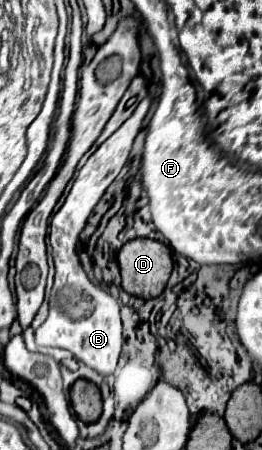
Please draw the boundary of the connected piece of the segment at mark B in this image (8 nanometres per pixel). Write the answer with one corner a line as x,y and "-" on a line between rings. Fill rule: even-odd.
145,97
135,113
107,139
103,141
97,151
87,159
87,163
77,171
77,177
73,181
73,187
63,203
63,207
53,215
49,225
49,243
53,247
53,261
55,261
55,283
49,297
49,317
45,323
35,331
37,345
43,347
59,347
67,349
75,355
75,359
83,361
87,367
95,369
99,375
107,377
115,371
117,359
122,351
123,335
122,321
119,317
119,301
113,299
107,291
95,287
77,257
77,239
81,229
85,227
85,221
105,189
113,183
113,179
119,175
121,167
127,163
131,143
135,135
141,131
143,119
149,111
151,99

